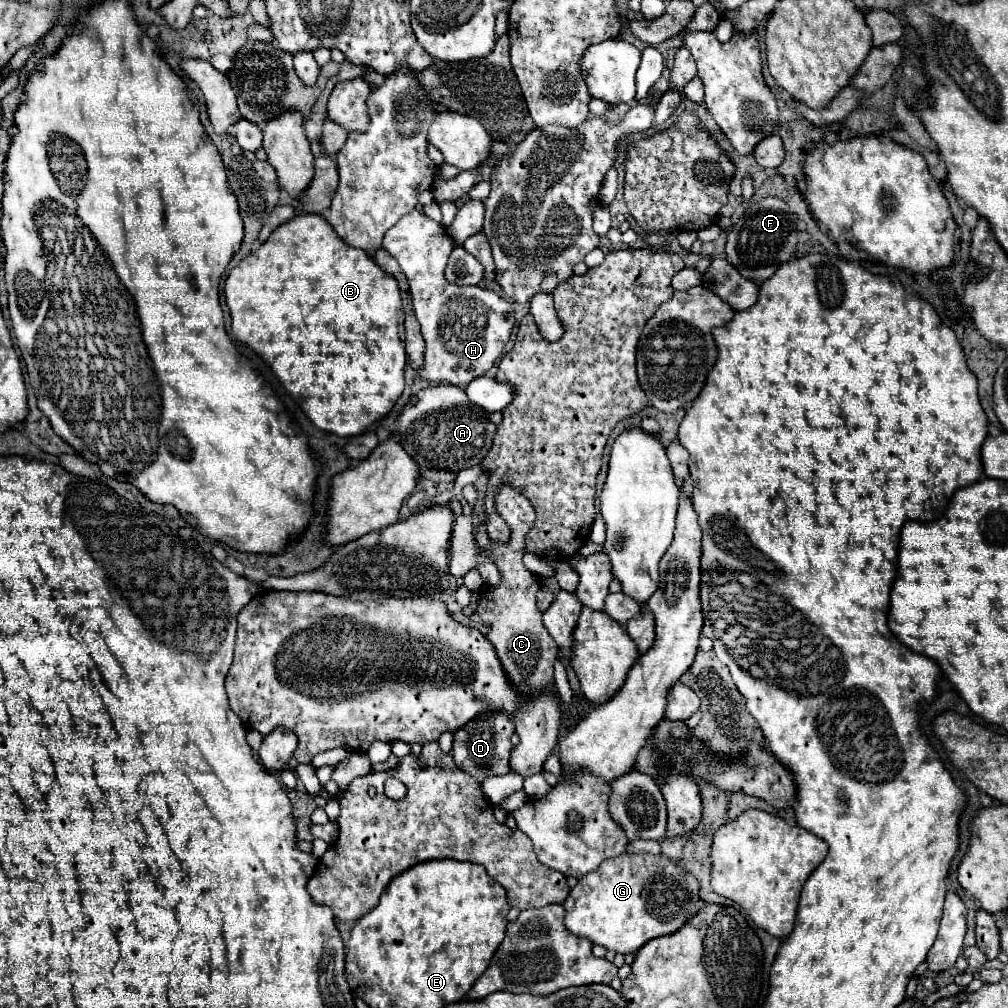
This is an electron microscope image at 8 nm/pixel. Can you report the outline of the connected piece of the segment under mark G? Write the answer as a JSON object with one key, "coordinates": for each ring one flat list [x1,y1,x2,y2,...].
{"coordinates":[[622,854,618,858,610,858,608,862,602,862,598,870,582,876,578,884,570,890,562,906,566,912,564,926,574,936,588,938,594,944,600,944,608,950,628,954,628,952,636,952,640,946,644,946,652,938,676,932,692,914,698,912,700,908,698,880,686,874,680,866,676,866,674,860,668,860,664,856]]}

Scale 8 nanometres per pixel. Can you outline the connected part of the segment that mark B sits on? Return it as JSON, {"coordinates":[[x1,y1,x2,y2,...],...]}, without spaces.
{"coordinates":[[298,214,290,222,280,224,254,254,246,256,236,268,230,270,224,284,224,296,232,314,232,336,238,342,242,342,246,348,256,352,268,364,270,372,278,378,278,382,292,396,292,400,300,404,300,408,316,428,332,432,336,436,362,434,370,424,386,416,396,404,396,400,400,398,404,390,406,350,404,350,404,308,402,308,398,282,392,274,386,274,364,250,348,246,344,240,340,240,340,236,332,230,332,226,328,226,328,222,322,216]]}

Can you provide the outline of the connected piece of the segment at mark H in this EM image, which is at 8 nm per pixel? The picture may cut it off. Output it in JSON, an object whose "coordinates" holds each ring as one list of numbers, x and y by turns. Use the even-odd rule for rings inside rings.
{"coordinates":[[420,212,406,214,384,234,382,246,398,260,408,278,412,308,422,326,426,342,424,364,414,370,414,378,430,380,436,384,466,386,478,376,484,376,502,356,504,346,514,328,514,308,496,292,480,286,448,284,444,266,454,250,452,238,442,224,436,224]]}

